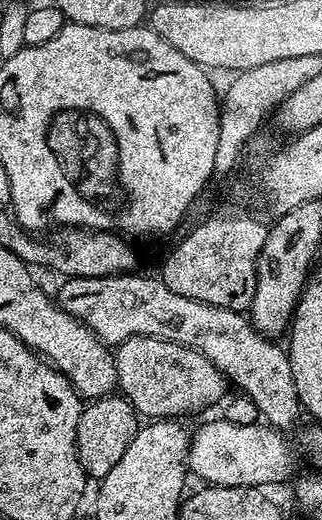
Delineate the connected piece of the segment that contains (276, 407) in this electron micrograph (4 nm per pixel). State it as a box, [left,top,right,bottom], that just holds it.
[55,271,299,431]

